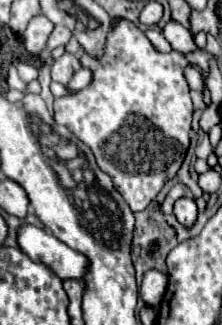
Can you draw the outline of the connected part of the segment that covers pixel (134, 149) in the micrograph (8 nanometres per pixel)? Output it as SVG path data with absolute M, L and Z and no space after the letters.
M118 18L110 28L104 54L90 56L84 54L80 64L92 70L90 84L72 96L62 96L54 100L54 120L64 124L76 138L80 138L96 156L98 166L114 180L116 190L124 196L132 212L144 210L162 190L166 180L174 178L190 144L190 124L192 124L192 100L190 88L182 76L188 60L180 52L156 52L144 32L130 20Z

